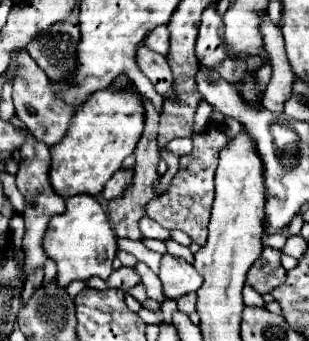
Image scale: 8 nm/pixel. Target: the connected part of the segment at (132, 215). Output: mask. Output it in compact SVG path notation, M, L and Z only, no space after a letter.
M142 98L142 104L144 104L144 110L146 110L146 124L144 124L144 132L142 132L142 138L134 150L134 156L136 156L136 164L134 164L134 176L132 176L132 182L130 186L124 190L122 196L114 198L108 202L108 214L110 214L110 220L114 224L114 230L116 230L116 236L120 238L132 238L132 240L140 240L142 234L138 230L138 220L144 216L144 202L148 202L150 198L154 198L154 180L158 178L158 172L156 172L156 164L160 160L160 152L158 152L158 144L156 144L156 136L158 136L158 112L156 108L152 106L152 102L148 98Z

